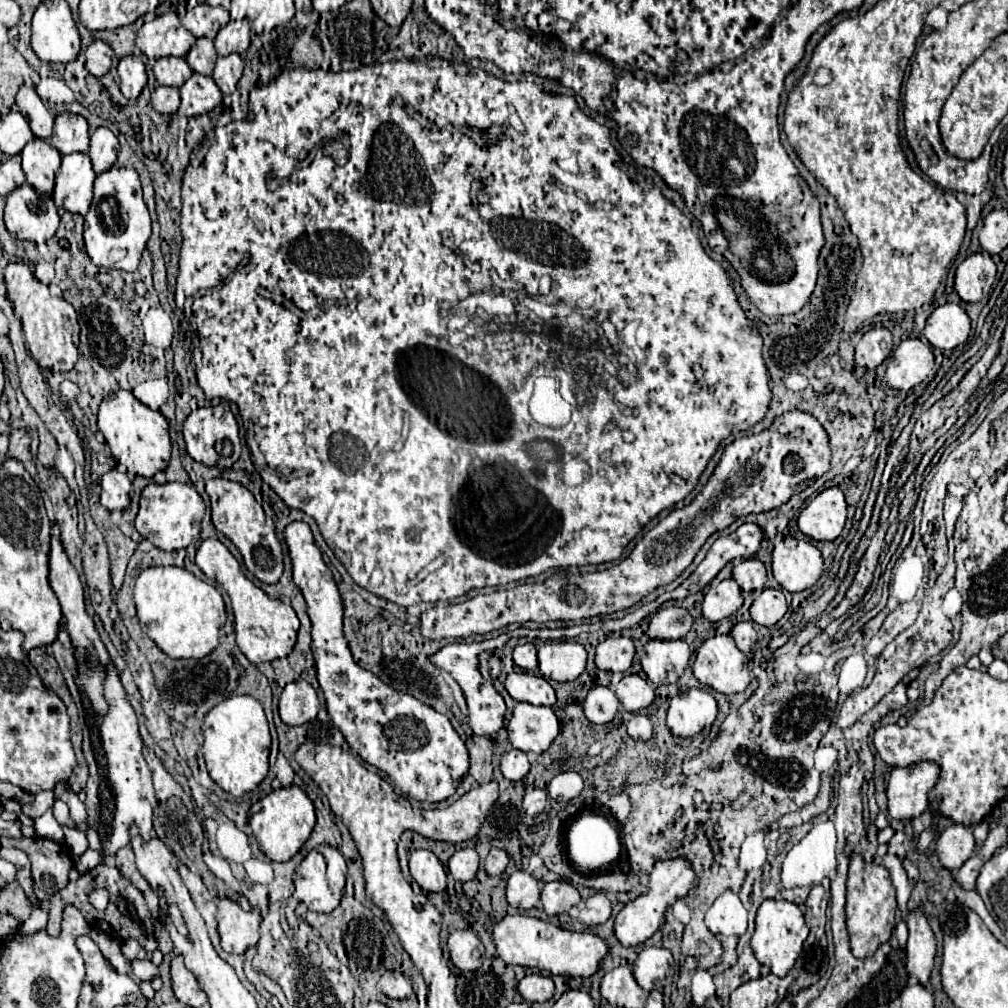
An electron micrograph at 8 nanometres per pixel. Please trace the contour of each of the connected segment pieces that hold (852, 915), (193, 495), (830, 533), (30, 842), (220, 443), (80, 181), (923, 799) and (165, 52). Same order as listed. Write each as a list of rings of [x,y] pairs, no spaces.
[[[853,854],[849,864],[849,880],[847,880],[847,930],[851,952],[855,958],[869,958],[883,942],[887,942],[895,928],[895,888],[889,878],[889,872],[879,862],[867,864],[863,856]]]
[[[151,482],[141,494],[135,528],[143,538],[147,538],[153,546],[161,550],[181,550],[199,538],[203,512],[205,504],[195,486],[181,482],[167,482],[167,484]]]
[[[839,488],[819,492],[801,512],[799,528],[813,540],[835,540],[847,520],[845,496]]]
[[[41,836],[21,838],[21,840],[3,838],[1,842],[3,846],[13,846],[27,854],[31,862],[35,886],[39,886],[43,892],[55,894],[67,886],[69,882],[67,876],[69,876],[69,870],[73,868],[73,858],[65,844],[59,844]]]
[[[217,404],[217,406],[193,410],[183,422],[183,436],[187,442],[189,456],[197,462],[203,462],[205,466],[215,466],[215,468],[225,470],[225,468],[231,468],[239,460],[239,454],[241,454],[239,424],[229,404]]]
[[[87,154],[63,156],[61,170],[57,172],[53,200],[57,208],[85,216],[93,198],[95,172]]]
[[[917,762],[903,768],[893,768],[887,786],[889,814],[895,820],[917,818],[929,808],[929,792],[941,774],[935,762]]]
[[[167,12],[151,22],[145,22],[137,32],[137,46],[149,60],[159,60],[165,56],[183,58],[193,44],[193,34],[181,26],[175,12]]]

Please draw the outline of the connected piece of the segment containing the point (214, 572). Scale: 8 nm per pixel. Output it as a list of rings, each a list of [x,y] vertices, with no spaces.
[[[209,538],[197,548],[195,562],[203,570],[205,576],[215,578],[227,590],[227,594],[231,598],[233,612],[235,612],[237,646],[241,648],[241,652],[253,664],[269,662],[275,658],[285,658],[297,640],[299,618],[297,618],[295,610],[289,604],[283,604],[281,600],[269,598],[259,586],[255,586],[249,578],[245,578],[235,556],[217,538]]]

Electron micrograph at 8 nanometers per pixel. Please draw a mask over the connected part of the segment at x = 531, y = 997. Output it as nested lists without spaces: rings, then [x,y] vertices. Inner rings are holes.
[[[527,974],[517,990],[527,1002],[547,1002],[555,994],[555,984],[549,974]]]

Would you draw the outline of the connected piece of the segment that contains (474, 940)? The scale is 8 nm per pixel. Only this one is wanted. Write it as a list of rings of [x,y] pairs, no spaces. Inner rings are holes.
[[[455,930],[449,936],[449,944],[447,944],[449,952],[451,952],[451,962],[461,970],[477,970],[483,962],[483,942],[471,932],[471,930]]]

